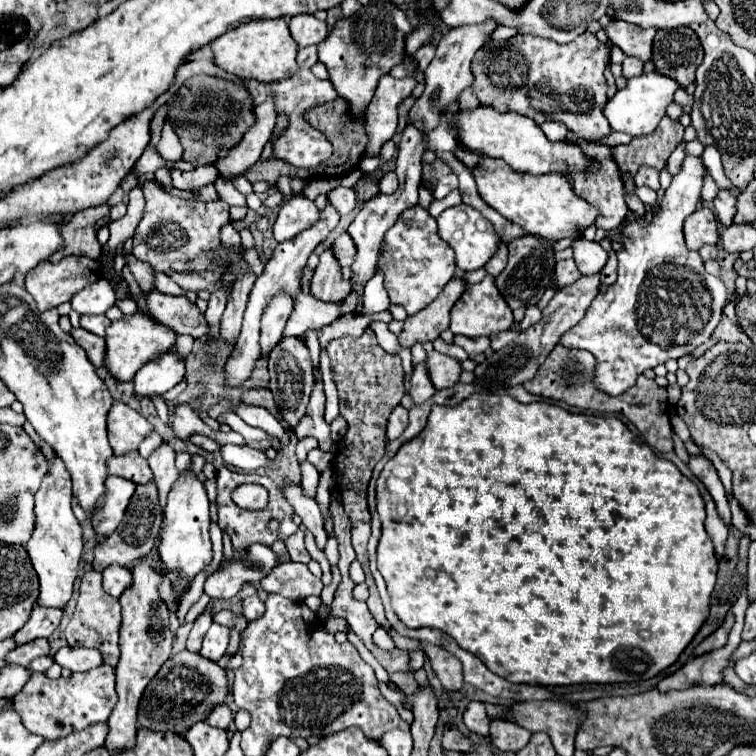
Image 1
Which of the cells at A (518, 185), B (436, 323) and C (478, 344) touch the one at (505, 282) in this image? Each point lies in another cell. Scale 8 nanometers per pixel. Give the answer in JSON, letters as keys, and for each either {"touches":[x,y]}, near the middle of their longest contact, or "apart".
{"A":{"touches":[541,237]},"B":"apart","C":"apart"}

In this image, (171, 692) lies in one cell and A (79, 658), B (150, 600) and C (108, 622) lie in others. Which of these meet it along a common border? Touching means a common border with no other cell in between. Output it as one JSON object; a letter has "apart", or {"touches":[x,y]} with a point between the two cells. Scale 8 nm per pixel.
{"A":"apart","B":{"touches":[144,691]},"C":"apart"}

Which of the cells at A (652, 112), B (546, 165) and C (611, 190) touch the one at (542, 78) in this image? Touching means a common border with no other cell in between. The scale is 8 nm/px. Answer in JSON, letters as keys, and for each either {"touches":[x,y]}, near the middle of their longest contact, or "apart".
{"A":{"touches":[605,116]},"B":{"touches":[514,112]},"C":{"touches":[588,139]}}

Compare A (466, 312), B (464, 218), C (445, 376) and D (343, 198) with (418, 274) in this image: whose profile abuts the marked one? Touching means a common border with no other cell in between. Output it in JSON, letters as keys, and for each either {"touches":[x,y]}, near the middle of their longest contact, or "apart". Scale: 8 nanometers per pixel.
{"A":"apart","B":{"touches":[447,243]},"C":"apart","D":"apart"}

